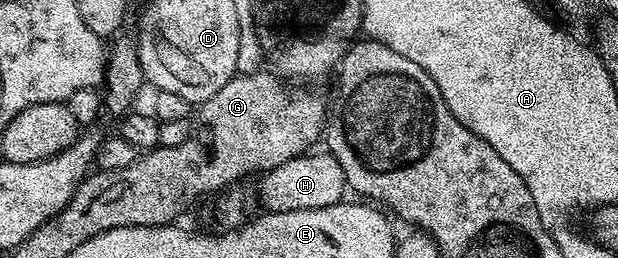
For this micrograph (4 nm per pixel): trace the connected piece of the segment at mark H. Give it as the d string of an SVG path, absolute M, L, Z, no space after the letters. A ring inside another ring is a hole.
M303 153L298 158L287 160L287 164L279 164L279 168L271 168L260 175L261 202L265 205L262 207L268 213L327 208L346 197L346 167L342 165L339 158L337 163L337 158L333 154L313 153Z

